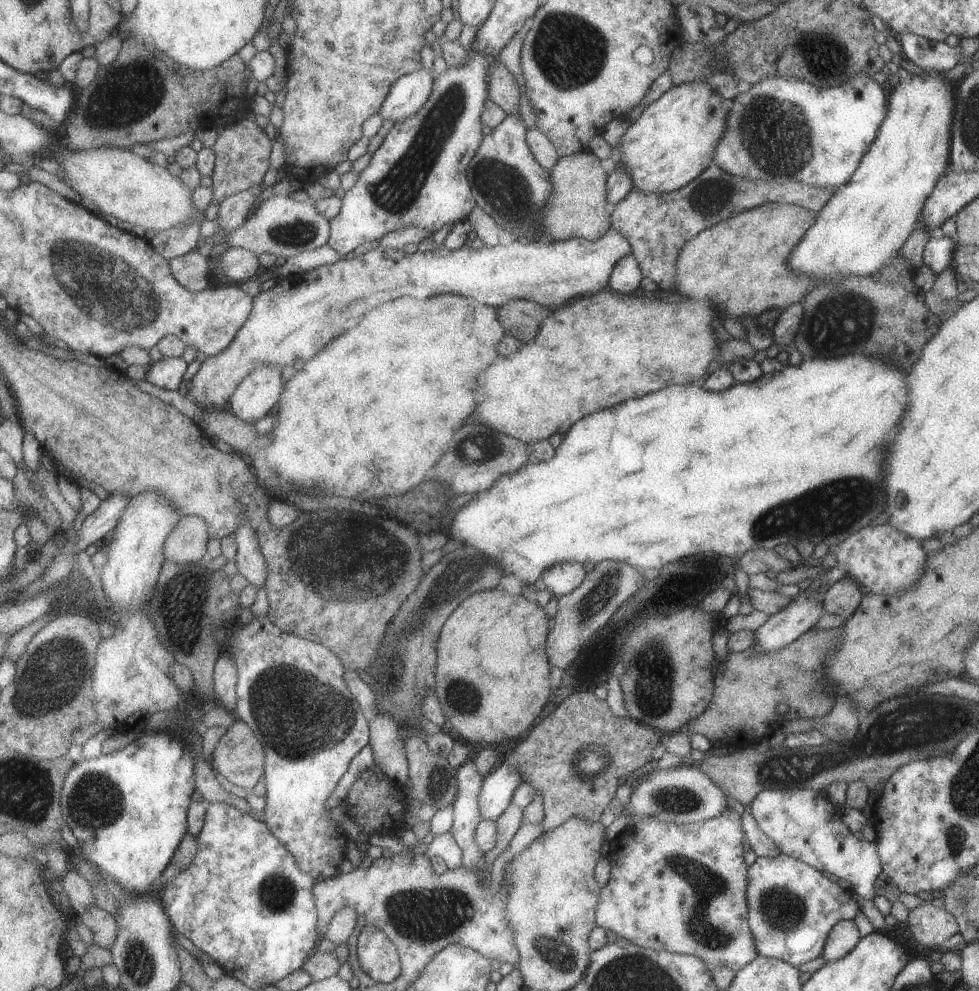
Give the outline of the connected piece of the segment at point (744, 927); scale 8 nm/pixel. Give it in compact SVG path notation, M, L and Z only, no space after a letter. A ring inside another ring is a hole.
M730 806L722 810L720 816L704 820L704 822L694 822L688 824L676 824L660 822L650 817L638 818L628 830L617 837L608 854L611 864L611 875L608 883L603 888L603 896L600 899L599 911L596 912L596 920L599 921L600 928L605 931L612 930L617 936L622 936L630 940L632 944L644 947L645 949L654 949L658 952L668 951L671 953L680 953L683 955L694 955L705 962L710 968L726 965L732 970L738 971L750 964L757 957L756 940L752 936L752 931L748 922L748 901L746 896L748 878L748 865L744 860L744 842L745 834L742 828L742 818Z

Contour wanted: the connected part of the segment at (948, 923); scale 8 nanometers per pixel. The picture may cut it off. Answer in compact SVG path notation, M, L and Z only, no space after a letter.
M921 903L910 910L906 924L915 940L936 949L958 934L960 929L953 914L932 903Z

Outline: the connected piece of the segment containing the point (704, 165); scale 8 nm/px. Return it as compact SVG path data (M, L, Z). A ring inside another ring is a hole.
M694 80L673 86L667 90L656 102L649 104L642 114L631 123L622 138L620 147L620 161L628 174L632 176L634 187L643 192L662 194L682 188L694 180L701 172L714 164L716 144L724 134L728 122L728 111L731 103L722 98L718 92L710 88L705 80Z

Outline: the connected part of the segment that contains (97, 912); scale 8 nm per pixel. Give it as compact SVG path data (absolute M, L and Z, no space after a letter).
M96 905L86 914L79 916L86 926L93 932L94 943L102 948L113 949L120 936L120 926L116 916L102 906Z

